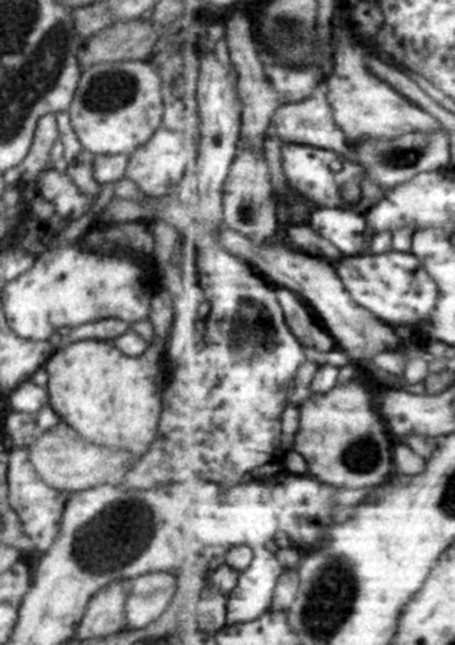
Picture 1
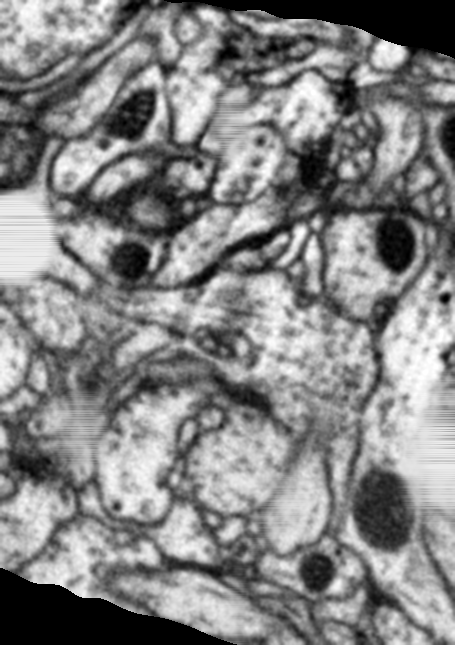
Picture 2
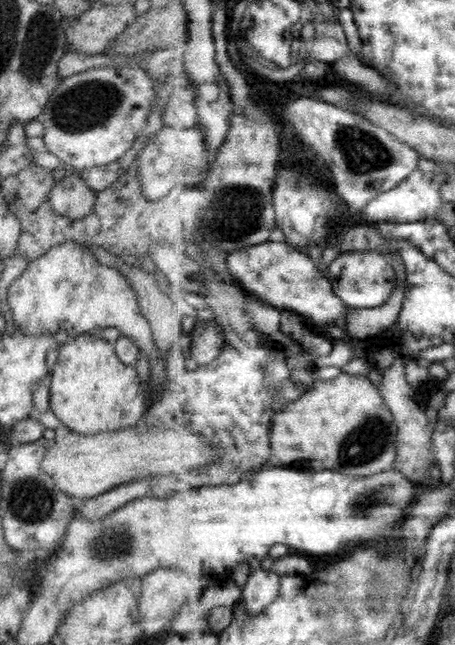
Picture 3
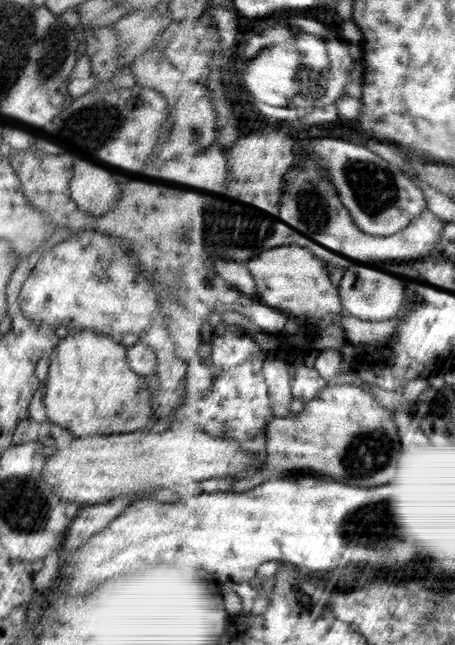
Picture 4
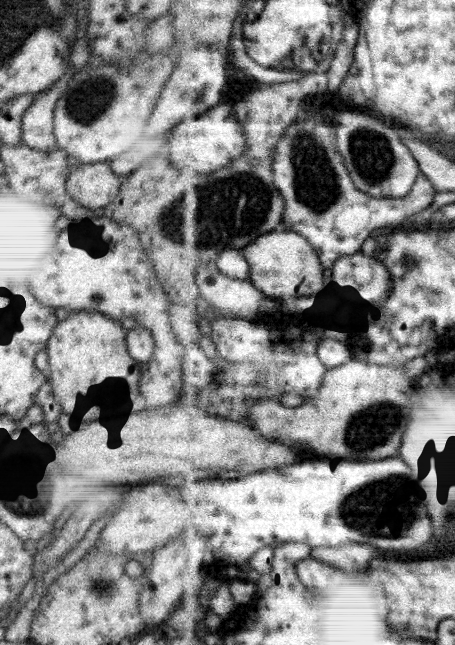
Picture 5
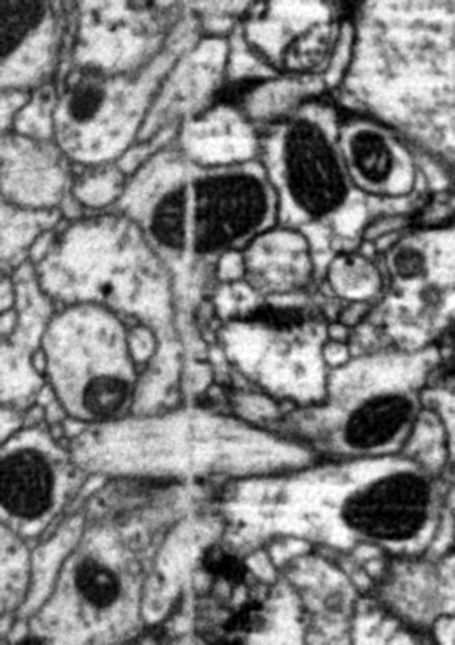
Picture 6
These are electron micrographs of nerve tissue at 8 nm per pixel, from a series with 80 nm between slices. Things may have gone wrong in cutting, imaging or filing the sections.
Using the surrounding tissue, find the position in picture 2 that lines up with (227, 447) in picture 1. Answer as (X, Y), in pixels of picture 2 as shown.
(343, 370)

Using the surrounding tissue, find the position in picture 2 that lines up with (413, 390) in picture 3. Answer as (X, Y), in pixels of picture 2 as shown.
(361, 173)

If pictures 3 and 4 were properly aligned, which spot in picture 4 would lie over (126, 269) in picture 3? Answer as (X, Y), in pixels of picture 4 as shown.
(141, 274)

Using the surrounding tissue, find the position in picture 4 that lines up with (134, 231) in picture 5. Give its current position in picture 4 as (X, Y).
(140, 243)

